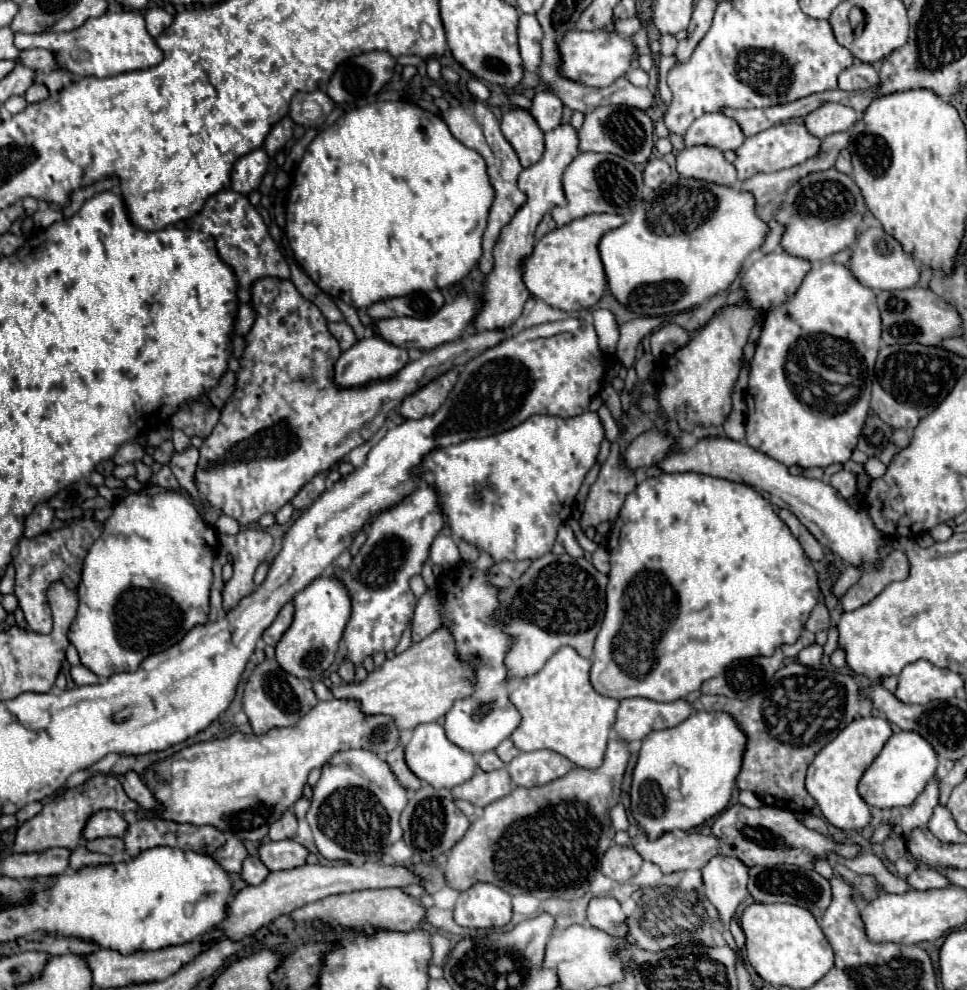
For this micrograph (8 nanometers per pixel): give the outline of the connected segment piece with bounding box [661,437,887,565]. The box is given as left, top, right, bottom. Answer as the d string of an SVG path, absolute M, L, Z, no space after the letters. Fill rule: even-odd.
M705 437L697 441L691 449L683 449L681 453L675 453L667 457L661 463L661 469L665 473L683 473L683 471L695 471L695 473L707 473L711 477L723 477L735 483L749 485L757 493L761 493L769 503L789 509L811 533L813 537L829 547L835 555L839 555L843 561L853 565L877 565L879 555L877 549L887 543L883 535L875 529L871 519L867 517L865 509L847 505L837 491L817 479L805 479L805 477L793 477L785 465L771 459L769 455L763 455L749 447L745 441L733 441L729 437Z

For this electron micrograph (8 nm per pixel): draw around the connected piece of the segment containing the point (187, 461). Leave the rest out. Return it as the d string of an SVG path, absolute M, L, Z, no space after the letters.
M189 447L181 453L173 453L171 461L169 461L169 467L173 471L173 475L177 477L179 485L199 501L206 503L204 497L199 493L195 483L193 483L193 473L195 473L195 467L197 467L197 459L199 459L199 451L195 447Z

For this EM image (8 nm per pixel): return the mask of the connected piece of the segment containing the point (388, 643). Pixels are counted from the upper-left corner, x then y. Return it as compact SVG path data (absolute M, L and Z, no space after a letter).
M419 485L401 505L385 509L371 521L371 531L359 553L351 559L349 569L335 567L333 575L345 585L351 597L351 619L345 627L343 641L347 645L347 659L359 667L365 657L375 653L389 653L399 643L401 633L409 627L415 595L409 589L409 579L421 573L421 565L429 557L429 547L445 521L437 505L437 493L429 485Z

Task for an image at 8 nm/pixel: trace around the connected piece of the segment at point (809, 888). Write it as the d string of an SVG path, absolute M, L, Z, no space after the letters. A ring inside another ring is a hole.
M777 865L777 867L751 867L749 877L749 893L759 903L793 903L807 911L811 911L817 919L829 907L833 895L831 885L825 877L809 867L793 867L793 865Z

